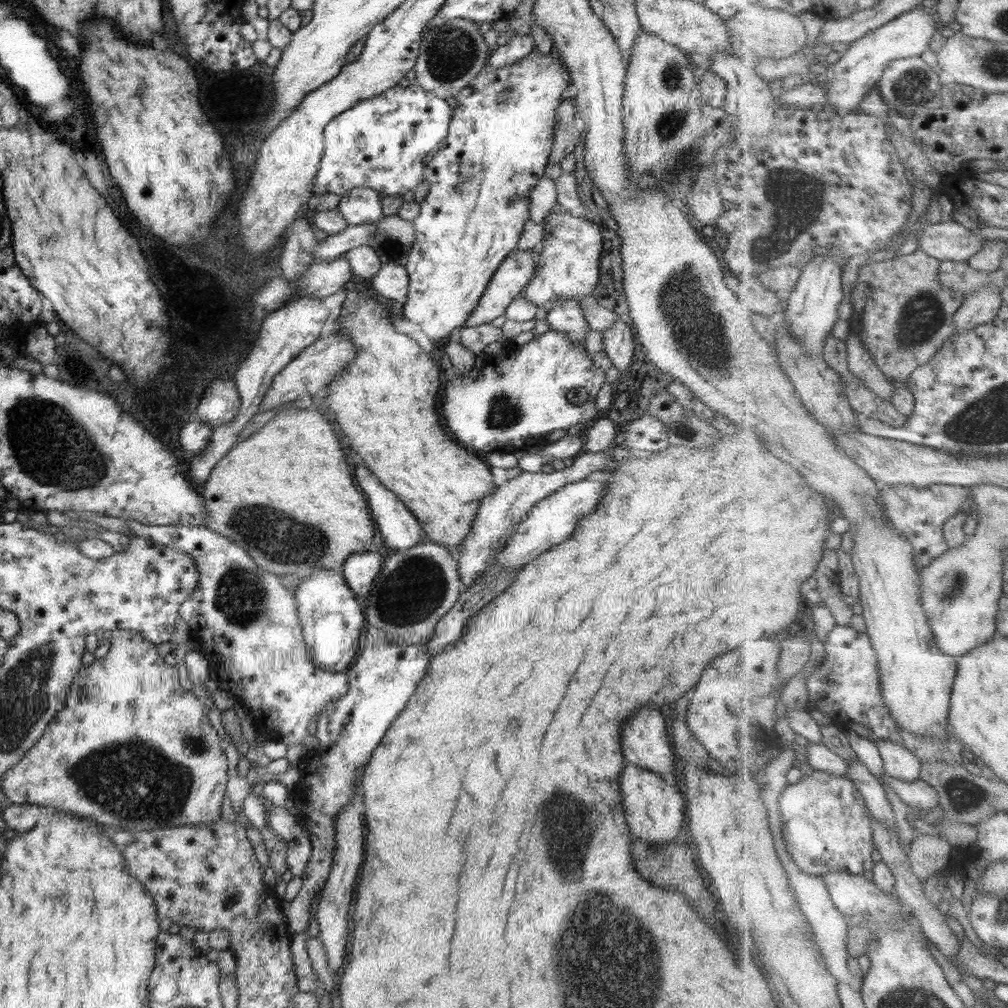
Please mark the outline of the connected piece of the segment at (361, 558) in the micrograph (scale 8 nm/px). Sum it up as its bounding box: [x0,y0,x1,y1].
[343,550,382,602]

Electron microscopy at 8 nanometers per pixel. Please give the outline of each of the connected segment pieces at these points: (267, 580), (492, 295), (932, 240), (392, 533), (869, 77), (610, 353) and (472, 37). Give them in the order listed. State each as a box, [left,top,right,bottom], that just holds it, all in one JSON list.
[[122,518,349,746],[465,249,537,328],[919,222,986,262],[354,464,426,550],[823,5,943,116],[602,320,636,374],[413,18,492,100]]

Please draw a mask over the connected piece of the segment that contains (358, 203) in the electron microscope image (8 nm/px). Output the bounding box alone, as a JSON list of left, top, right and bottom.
[337,187,383,225]

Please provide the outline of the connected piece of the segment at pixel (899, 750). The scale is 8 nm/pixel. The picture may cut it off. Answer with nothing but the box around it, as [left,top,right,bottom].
[878,740,923,782]

